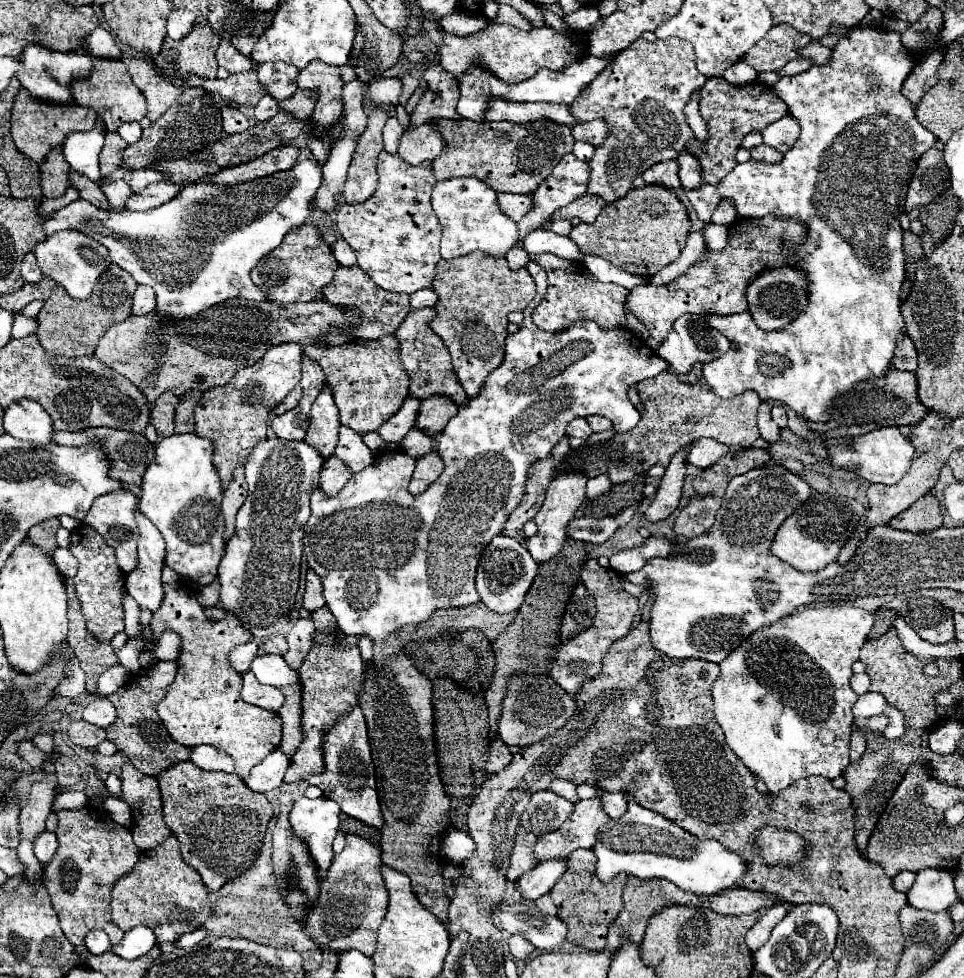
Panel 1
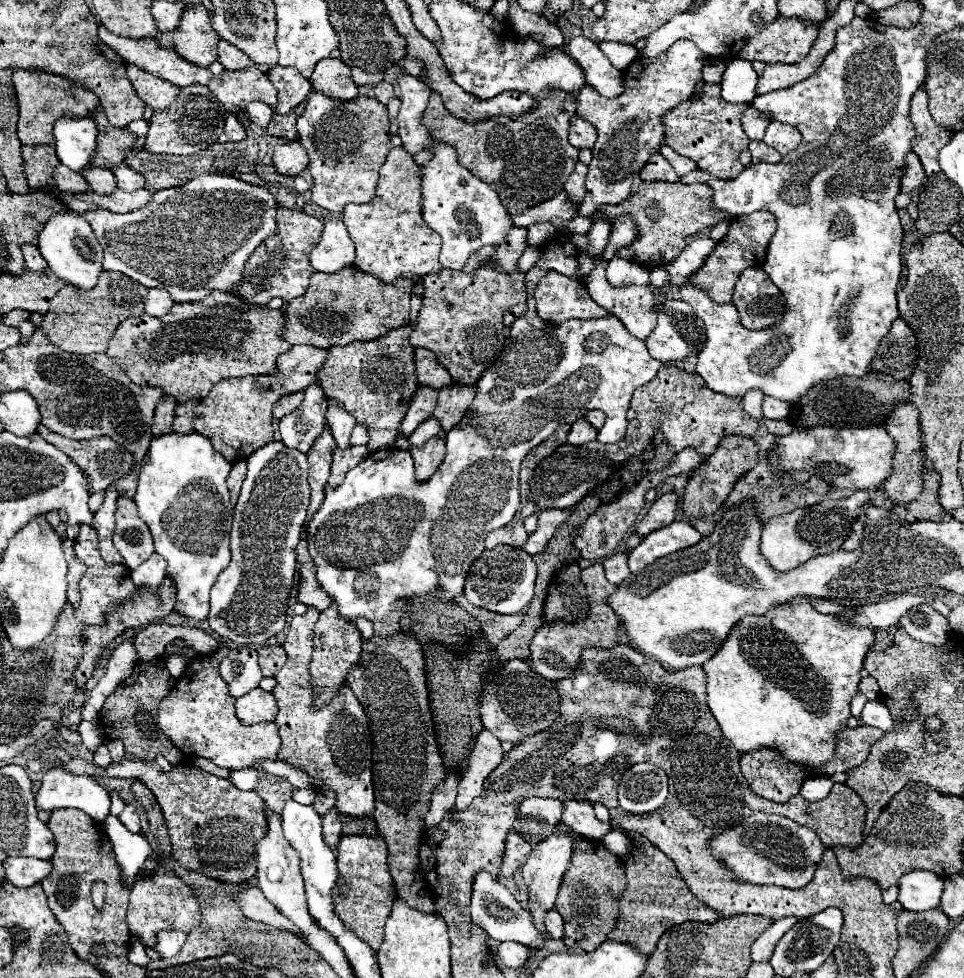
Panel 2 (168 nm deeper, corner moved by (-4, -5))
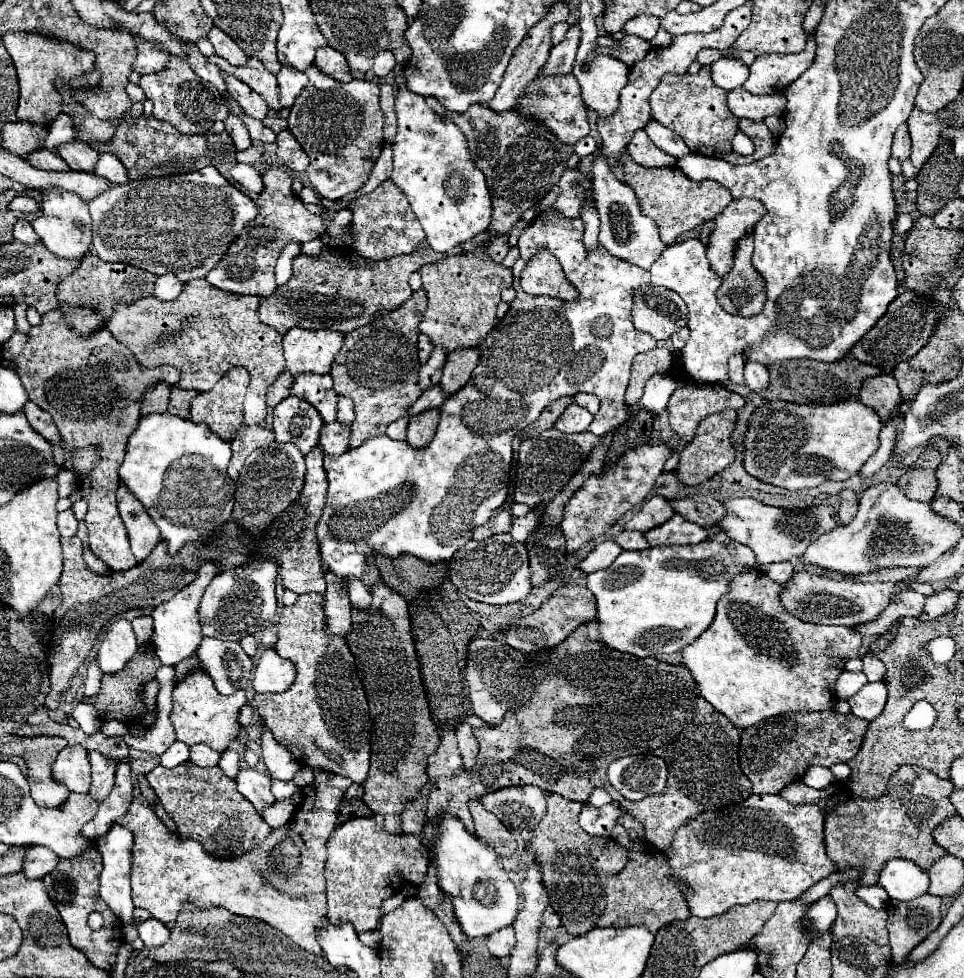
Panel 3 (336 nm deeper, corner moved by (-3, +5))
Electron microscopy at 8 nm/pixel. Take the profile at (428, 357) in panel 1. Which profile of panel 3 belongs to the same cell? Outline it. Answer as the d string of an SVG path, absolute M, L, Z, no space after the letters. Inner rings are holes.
M419 334L419 362L425 364L429 360L433 352L433 346L431 346L431 340L425 336L425 334Z

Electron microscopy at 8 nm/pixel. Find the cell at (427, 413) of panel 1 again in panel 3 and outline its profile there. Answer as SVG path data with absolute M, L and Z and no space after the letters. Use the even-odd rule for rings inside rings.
M457 350L457 354L447 354L443 378L439 384L447 398L459 392L469 382L477 362L479 362L479 350Z

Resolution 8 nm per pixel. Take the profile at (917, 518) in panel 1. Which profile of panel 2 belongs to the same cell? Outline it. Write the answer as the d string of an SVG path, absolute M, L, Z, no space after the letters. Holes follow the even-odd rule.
M930 462L922 468L922 480L924 480L924 492L908 504L896 504L894 512L904 522L918 522L918 520L944 520L944 510L938 502L938 486L940 486L940 474L930 466Z

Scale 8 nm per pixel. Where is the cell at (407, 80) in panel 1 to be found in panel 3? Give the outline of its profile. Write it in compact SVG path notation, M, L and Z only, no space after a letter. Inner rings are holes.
M397 64L393 70L395 78L395 114L397 114L397 136L393 140L393 172L391 178L405 192L415 216L419 218L427 242L435 252L449 252L455 246L461 246L475 238L479 232L485 232L491 222L491 194L481 170L471 162L471 154L467 148L467 140L463 132L443 118L439 118L433 110L427 108L425 98L407 88L405 66Z

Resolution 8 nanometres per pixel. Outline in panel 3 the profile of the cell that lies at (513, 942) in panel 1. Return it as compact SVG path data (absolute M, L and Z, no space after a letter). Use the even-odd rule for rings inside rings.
M507 926L505 930L499 930L499 932L491 934L487 938L487 948L499 960L509 958L511 952L513 952L513 948L515 948L515 932L513 932L513 928Z

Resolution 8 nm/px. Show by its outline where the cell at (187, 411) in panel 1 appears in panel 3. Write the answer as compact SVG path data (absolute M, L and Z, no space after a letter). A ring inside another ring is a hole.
M171 386L171 402L169 402L169 414L189 418L189 404L197 396L195 390L181 390L177 386Z

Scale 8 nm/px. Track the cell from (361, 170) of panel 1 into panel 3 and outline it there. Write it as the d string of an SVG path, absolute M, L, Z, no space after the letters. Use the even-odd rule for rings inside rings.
M317 66L305 70L309 76L307 86L297 96L291 112L289 112L289 130L301 142L303 150L311 158L307 176L313 190L327 200L341 200L343 196L357 192L369 180L375 160L383 148L383 112L379 108L379 86L369 80L351 80L349 84L335 82L333 78L325 76Z

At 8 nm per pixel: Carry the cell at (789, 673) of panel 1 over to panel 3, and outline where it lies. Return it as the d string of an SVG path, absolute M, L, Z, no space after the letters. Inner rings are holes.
M743 572L731 582L729 594L717 604L717 614L711 624L683 654L683 664L691 670L701 696L719 710L735 728L745 730L761 720L789 712L823 712L833 710L835 682L849 658L859 656L863 634L847 626L823 626L793 618L781 604L783 586L767 578L763 572Z

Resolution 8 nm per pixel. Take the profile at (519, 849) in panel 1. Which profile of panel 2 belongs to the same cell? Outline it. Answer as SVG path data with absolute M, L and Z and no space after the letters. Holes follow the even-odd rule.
M508 832L506 846L504 846L504 856L502 856L502 866L500 866L500 874L504 878L512 878L514 870L520 866L520 862L528 856L530 850L532 850L532 846L522 836L518 836L516 832Z

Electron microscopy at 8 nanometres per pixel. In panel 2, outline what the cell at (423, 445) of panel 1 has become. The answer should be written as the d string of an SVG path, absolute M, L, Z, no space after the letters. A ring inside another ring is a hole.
M430 416L428 420L424 420L424 422L412 432L410 442L412 442L412 446L420 446L420 444L424 444L426 440L438 436L440 430L442 430L442 428L440 428L440 422L438 422L434 416Z

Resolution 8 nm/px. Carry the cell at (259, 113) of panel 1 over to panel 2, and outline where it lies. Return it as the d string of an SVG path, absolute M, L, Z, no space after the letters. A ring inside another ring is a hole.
M252 102L252 104L248 104L246 112L248 112L248 116L250 116L250 120L252 120L254 124L258 124L258 126L262 126L262 128L268 126L270 114L272 114L272 110L270 110L268 104L264 104L264 102Z

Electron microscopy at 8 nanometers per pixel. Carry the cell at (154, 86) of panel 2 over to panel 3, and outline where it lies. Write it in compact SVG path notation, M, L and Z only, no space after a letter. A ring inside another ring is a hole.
M135 38L137 42L137 58L133 64L133 70L143 74L157 74L167 68L169 54L165 50L159 50L159 46L151 46L151 42L143 42L141 38Z

